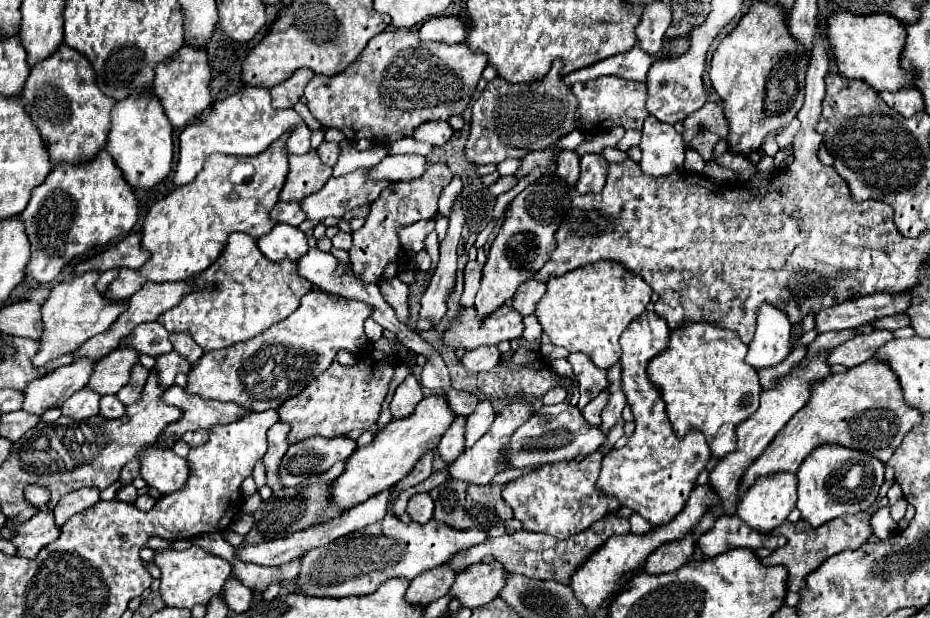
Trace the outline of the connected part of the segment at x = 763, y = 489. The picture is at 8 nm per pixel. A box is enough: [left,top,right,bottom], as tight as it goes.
[737,472,797,532]

